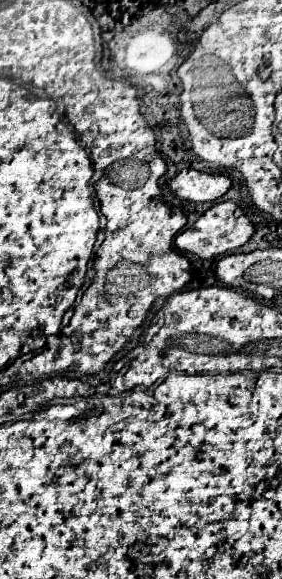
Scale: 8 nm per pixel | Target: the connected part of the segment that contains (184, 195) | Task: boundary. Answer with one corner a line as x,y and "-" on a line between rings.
184,169
168,183
168,187
176,197
194,203
214,201
226,195
230,185
232,185
230,177
226,175
210,175
196,169

